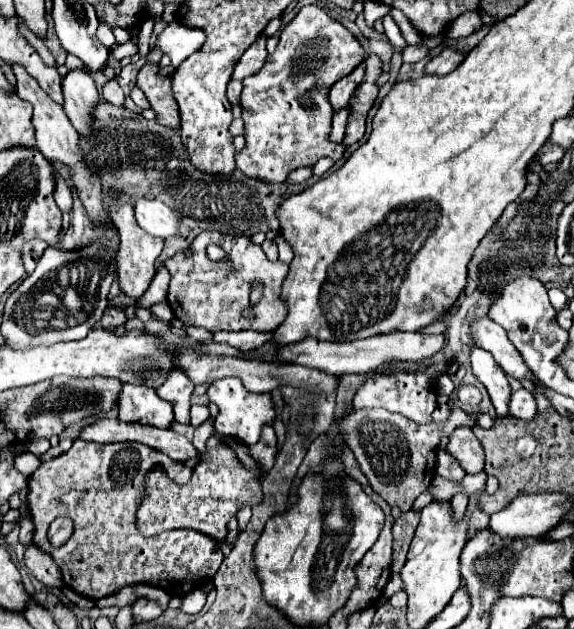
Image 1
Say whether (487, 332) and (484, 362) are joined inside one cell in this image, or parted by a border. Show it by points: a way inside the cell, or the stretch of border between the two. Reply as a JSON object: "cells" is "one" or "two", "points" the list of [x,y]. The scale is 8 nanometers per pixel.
{"cells":"two","points":[[474,344],[476,344],[476,347],[491,353],[495,362],[502,367],[509,378]]}

